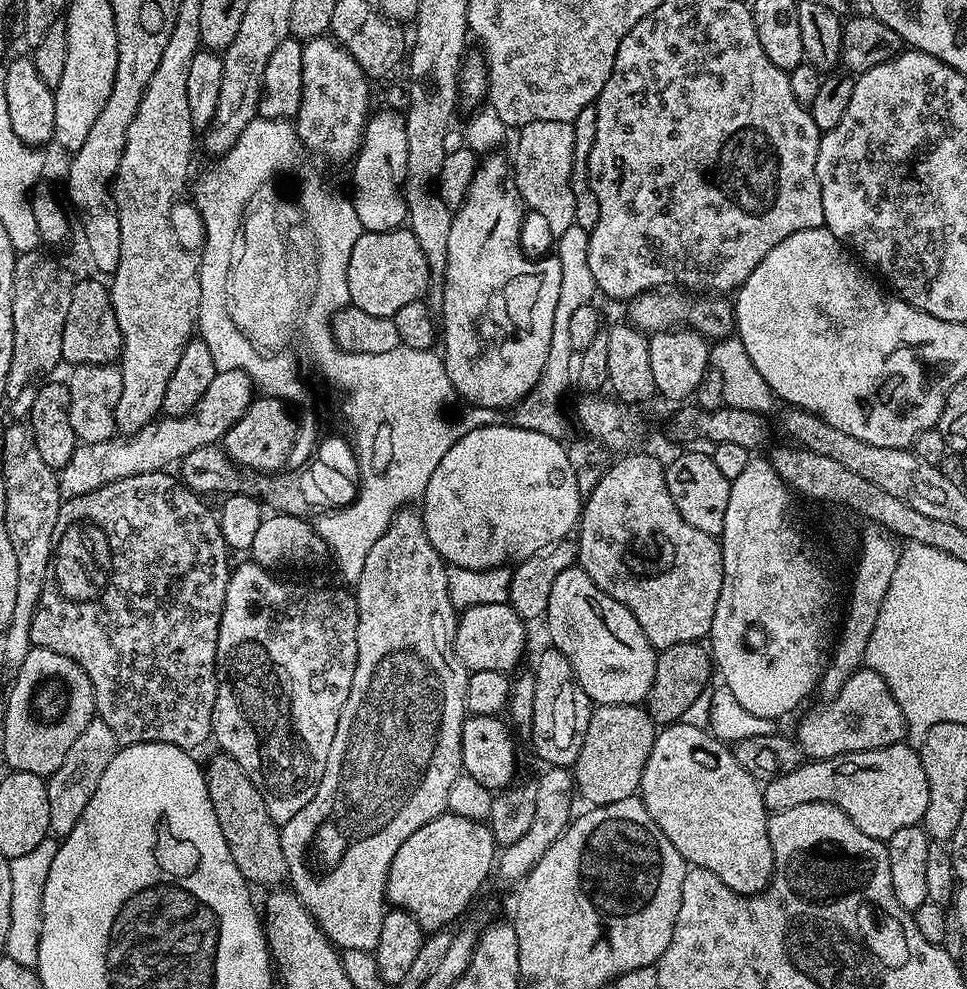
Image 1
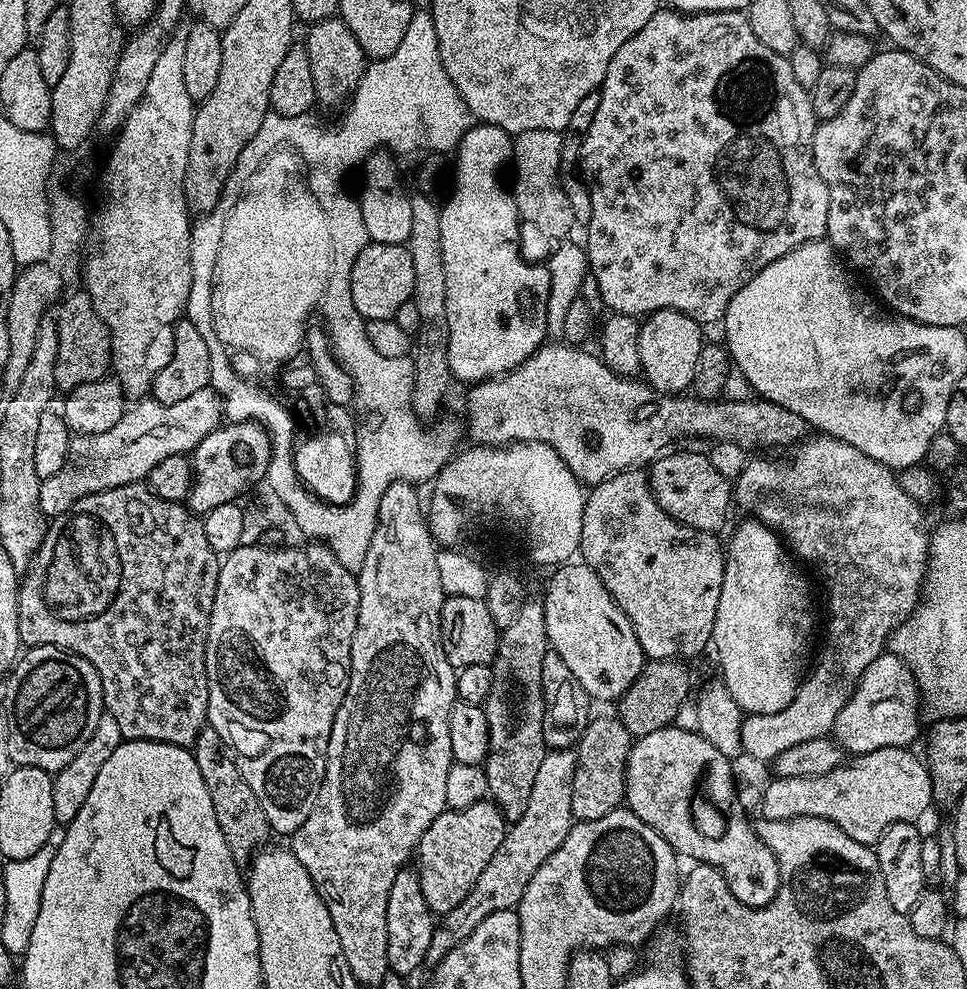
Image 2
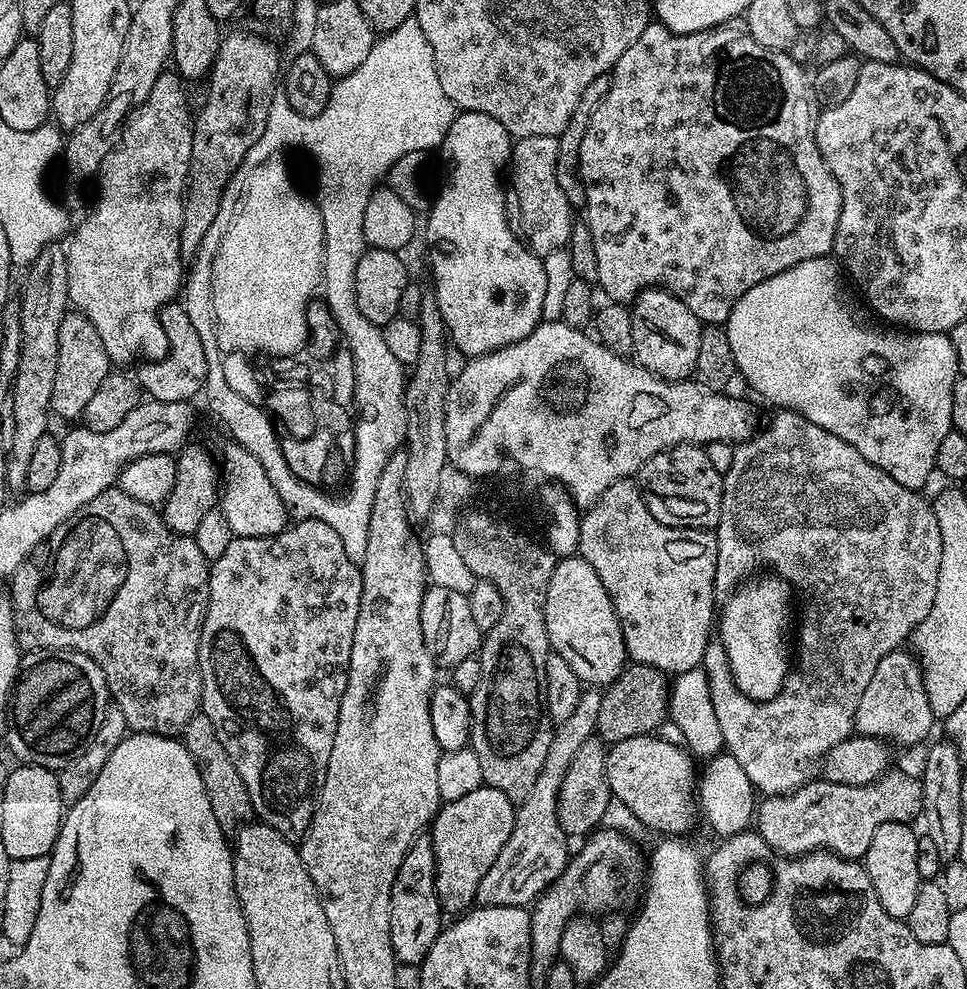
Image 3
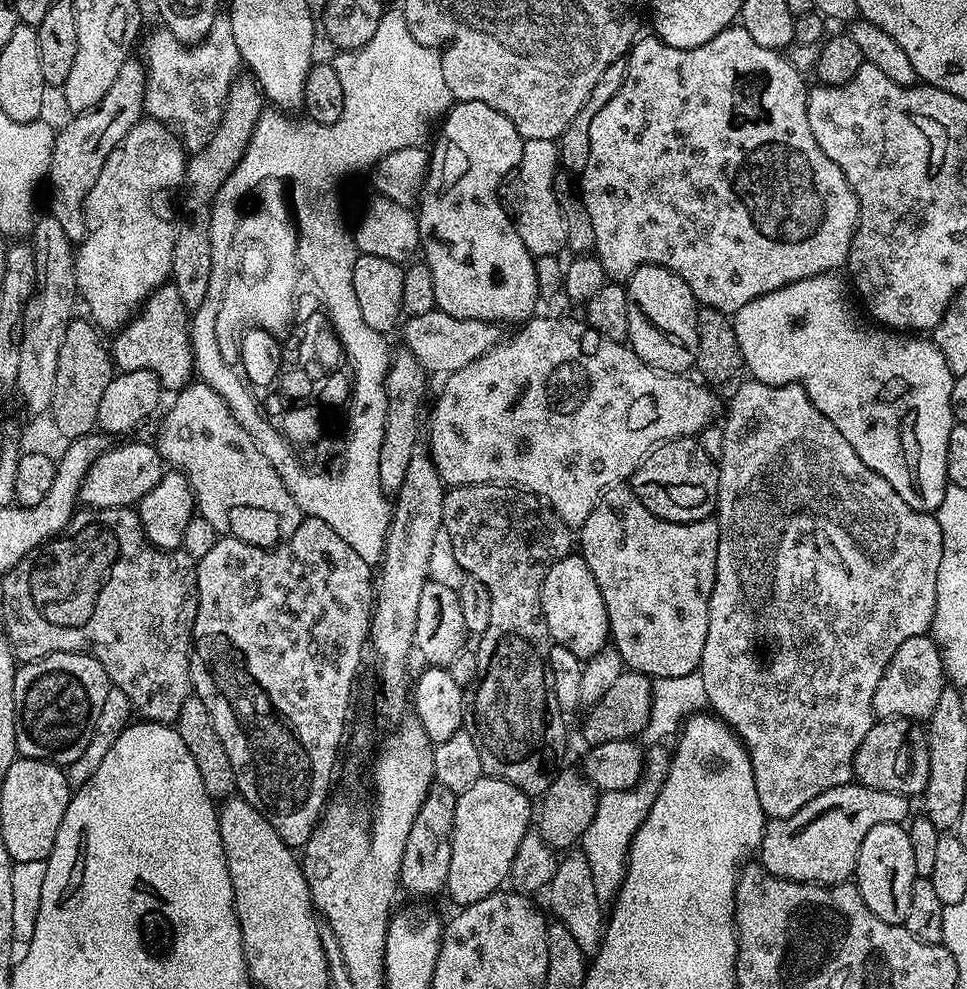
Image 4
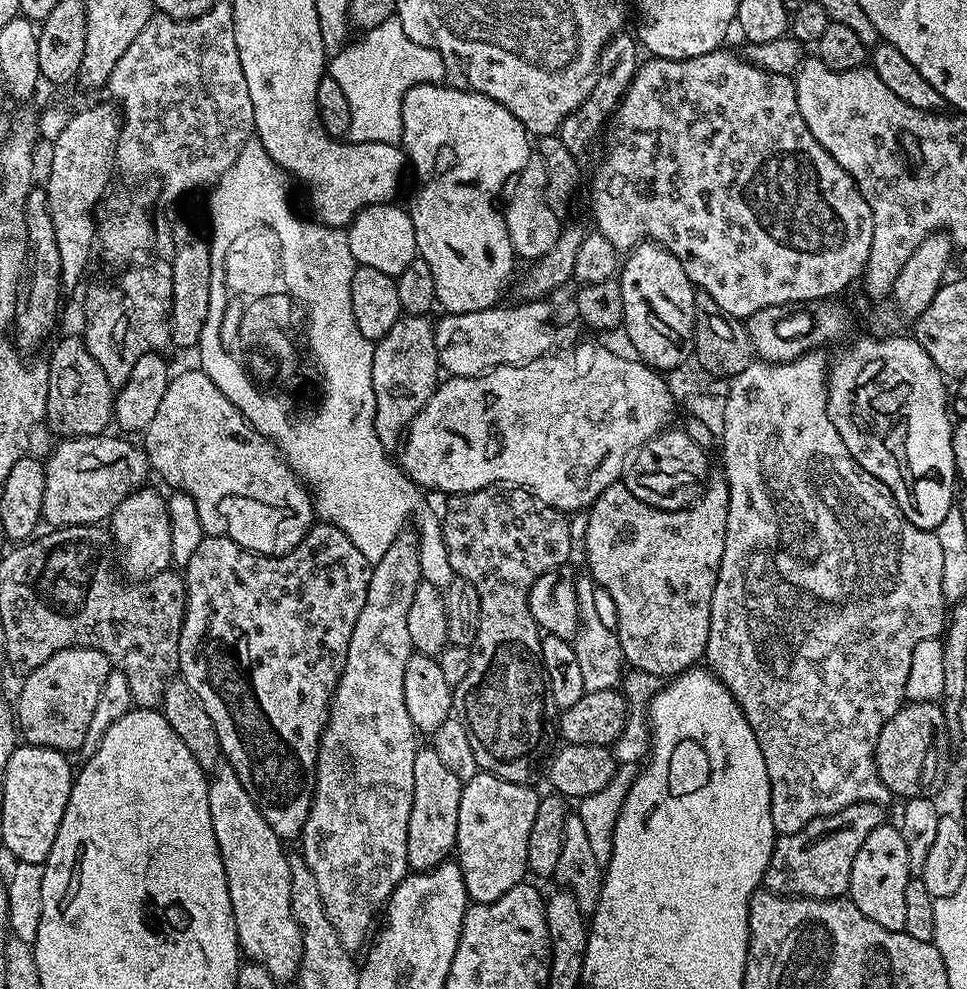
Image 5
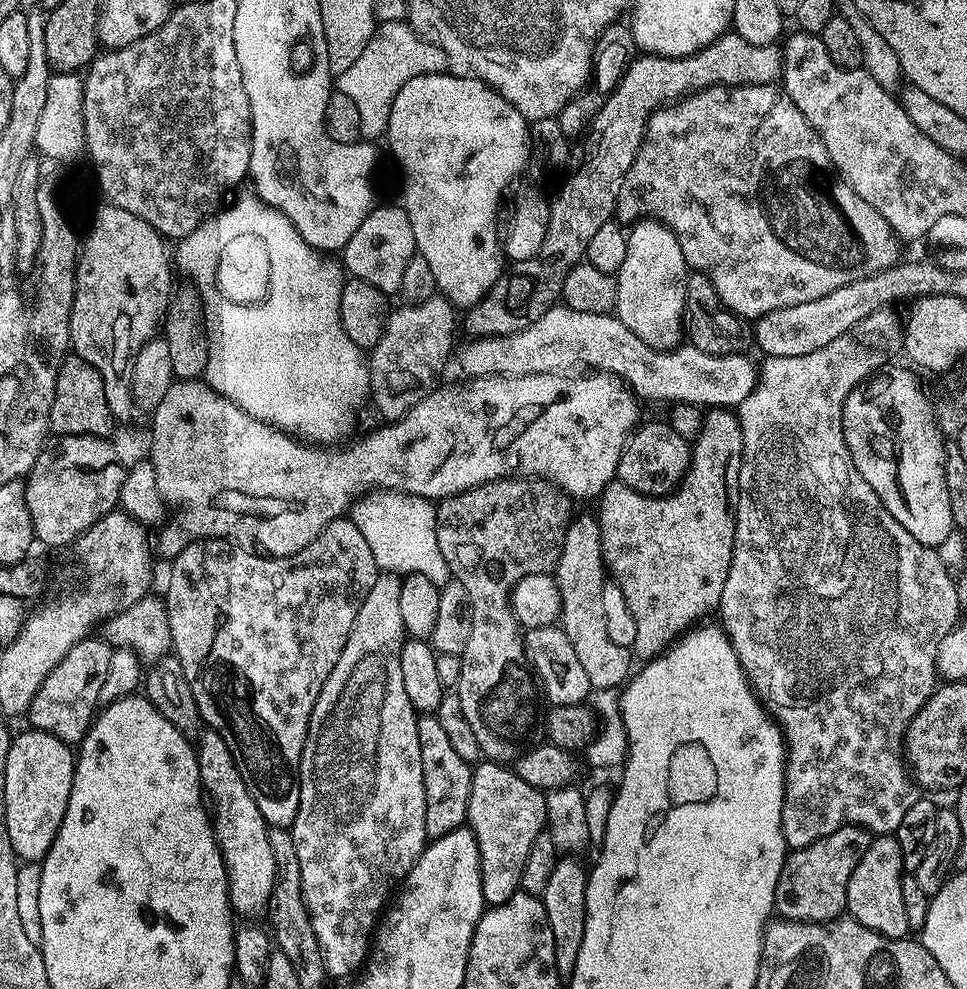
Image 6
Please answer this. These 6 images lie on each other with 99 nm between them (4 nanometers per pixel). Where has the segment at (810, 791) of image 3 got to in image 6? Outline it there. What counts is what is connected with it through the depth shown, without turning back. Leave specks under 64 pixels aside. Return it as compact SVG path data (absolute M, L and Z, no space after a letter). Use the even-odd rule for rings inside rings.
M845 824L814 842L810 846L789 851L784 857L782 874L776 887L775 911L786 920L802 920L821 924L845 915L848 899L846 890L854 866L871 846L874 836L859 824Z

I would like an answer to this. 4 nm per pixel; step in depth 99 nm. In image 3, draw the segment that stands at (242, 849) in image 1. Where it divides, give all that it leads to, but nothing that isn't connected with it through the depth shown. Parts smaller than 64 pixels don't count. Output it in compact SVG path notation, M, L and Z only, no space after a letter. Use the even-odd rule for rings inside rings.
M199 711L190 722L186 722L182 733L185 750L194 758L194 766L198 766L198 774L202 774L202 786L206 786L206 798L210 798L210 810L214 810L214 818L218 818L218 826L222 826L225 834L237 831L245 822L253 819L250 794L246 790L246 782L242 782L242 774L230 762L230 754L226 754L226 746L218 738L218 730L214 730L214 722Z

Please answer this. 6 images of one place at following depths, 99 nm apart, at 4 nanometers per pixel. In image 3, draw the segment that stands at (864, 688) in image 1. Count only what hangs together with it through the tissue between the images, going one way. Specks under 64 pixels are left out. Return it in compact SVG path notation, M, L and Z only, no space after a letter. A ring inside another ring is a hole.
M908 650L886 654L886 658L878 662L878 670L874 670L874 678L870 678L862 702L858 702L855 731L862 736L877 736L893 745L920 744L931 734L932 723L934 717L930 698L926 698L924 670L919 659Z

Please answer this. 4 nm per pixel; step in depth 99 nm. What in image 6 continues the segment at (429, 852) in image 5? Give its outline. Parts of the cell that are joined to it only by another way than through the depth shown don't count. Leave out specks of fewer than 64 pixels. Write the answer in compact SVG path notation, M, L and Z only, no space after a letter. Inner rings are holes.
M435 714L421 715L416 725L418 746L422 750L422 782L426 790L426 834L435 838L450 834L450 830L461 827L467 821L473 765L467 764L454 751L450 737Z

